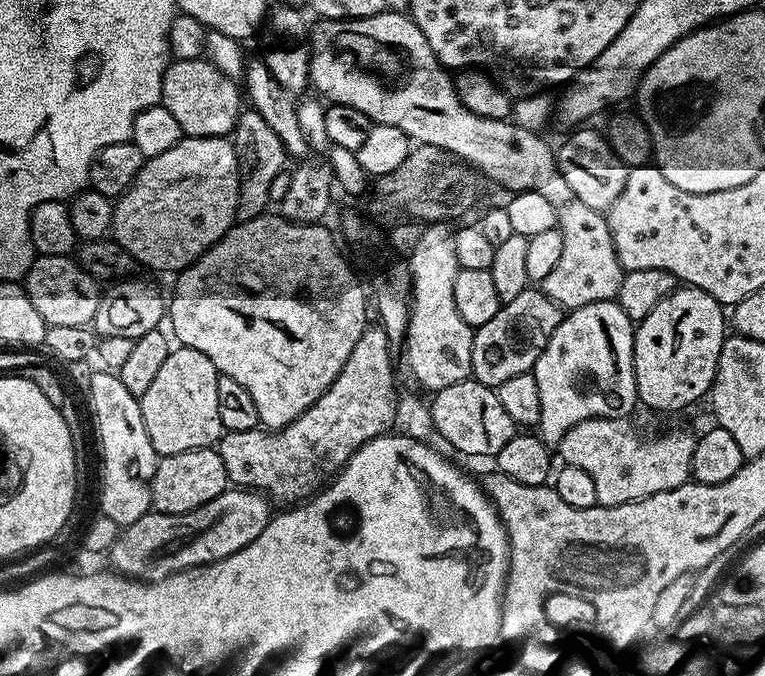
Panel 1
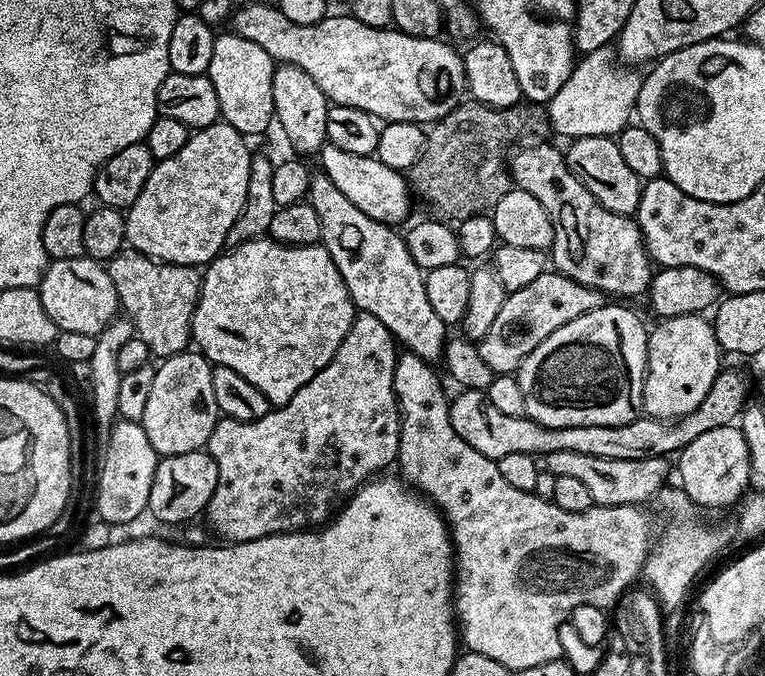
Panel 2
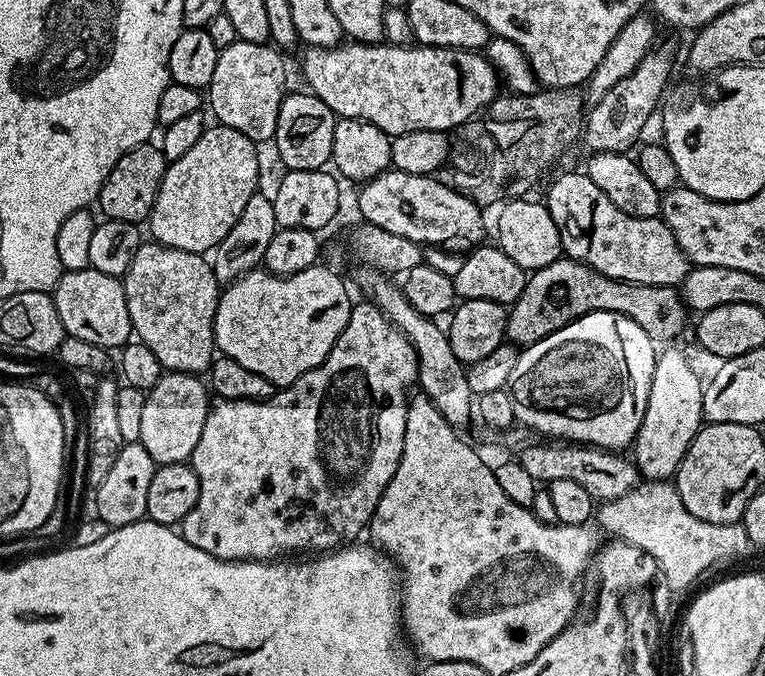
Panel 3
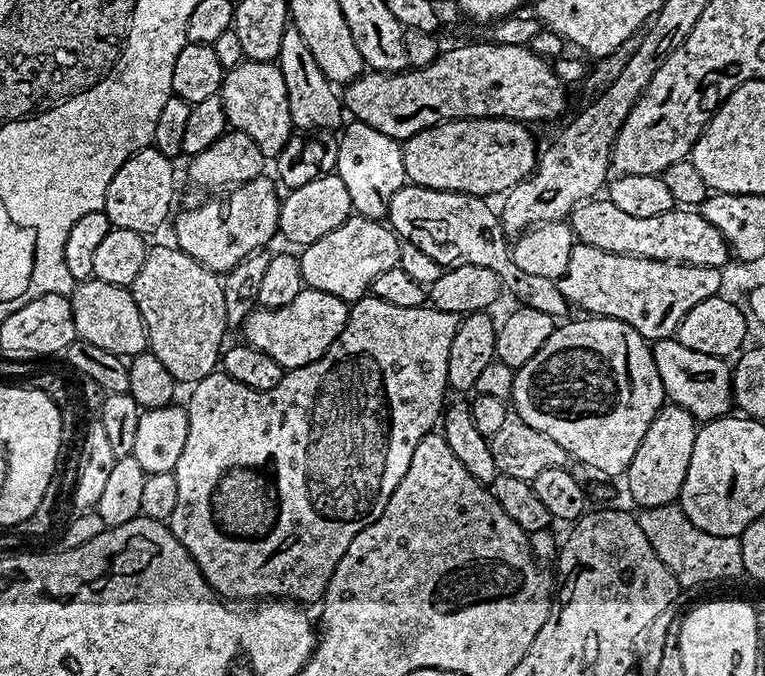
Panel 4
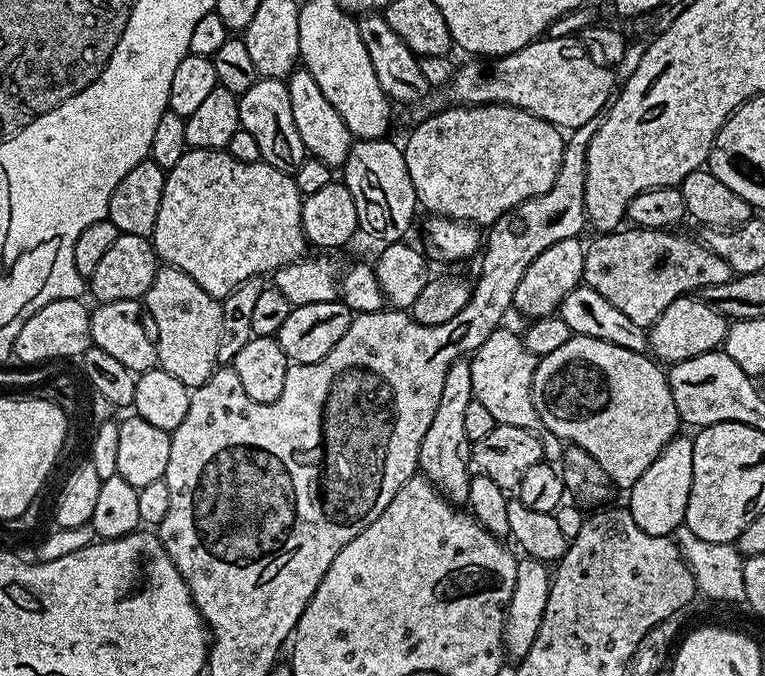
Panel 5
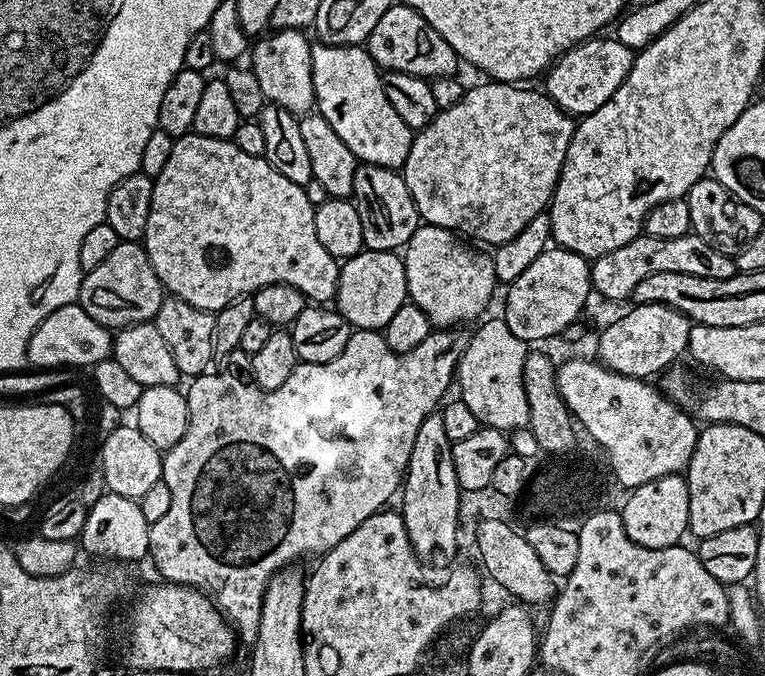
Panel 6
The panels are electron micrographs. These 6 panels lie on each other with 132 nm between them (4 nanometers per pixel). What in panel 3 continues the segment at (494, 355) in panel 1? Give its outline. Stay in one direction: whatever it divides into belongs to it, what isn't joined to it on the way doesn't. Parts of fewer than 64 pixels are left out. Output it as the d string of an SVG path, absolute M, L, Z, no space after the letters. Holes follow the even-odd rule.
M561 258L529 275L522 294L507 309L507 339L516 346L527 346L554 334L571 320L591 312L617 312L642 326L654 342L672 342L690 317L683 295L675 287L642 286L611 280L577 260Z

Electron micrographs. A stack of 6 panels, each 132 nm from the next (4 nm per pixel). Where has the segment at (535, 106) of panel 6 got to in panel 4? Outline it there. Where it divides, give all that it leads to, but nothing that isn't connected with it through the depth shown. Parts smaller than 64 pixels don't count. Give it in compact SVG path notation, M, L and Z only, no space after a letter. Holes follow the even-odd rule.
M503 118L445 120L403 141L405 177L430 190L499 197L536 170L538 147L528 128L527 123Z

